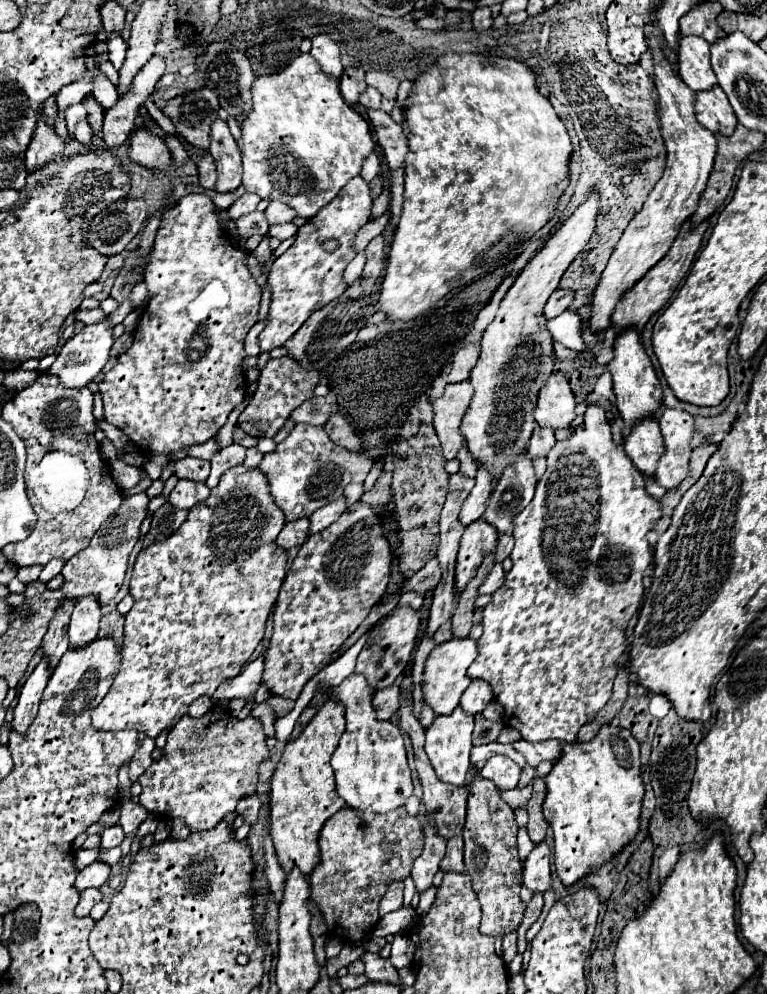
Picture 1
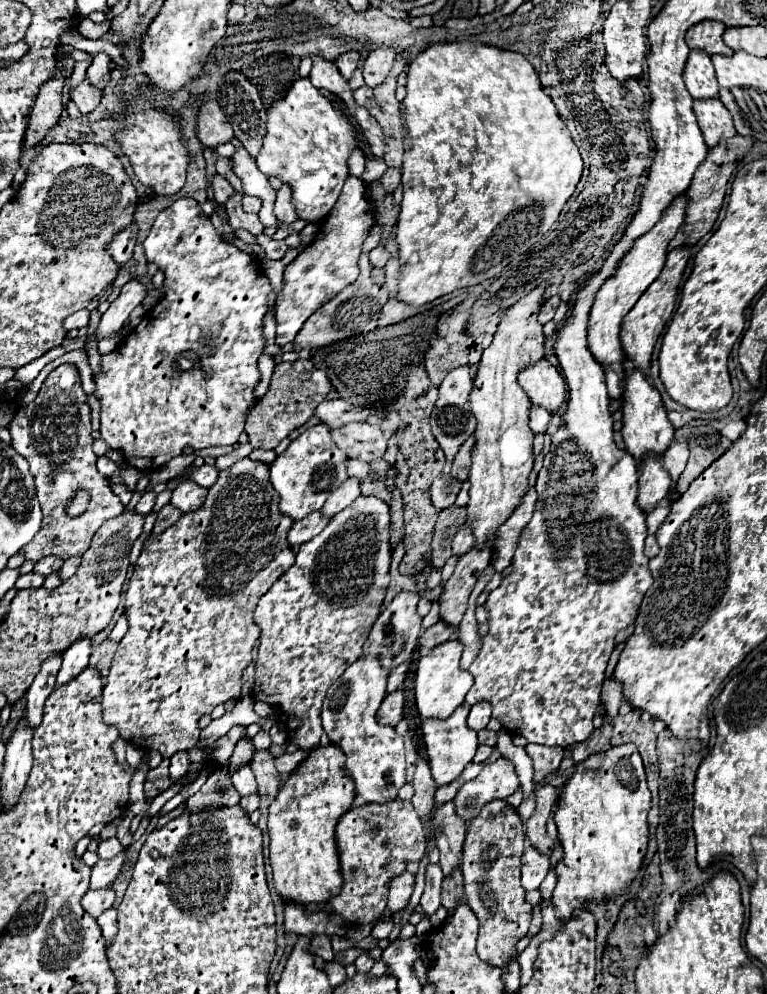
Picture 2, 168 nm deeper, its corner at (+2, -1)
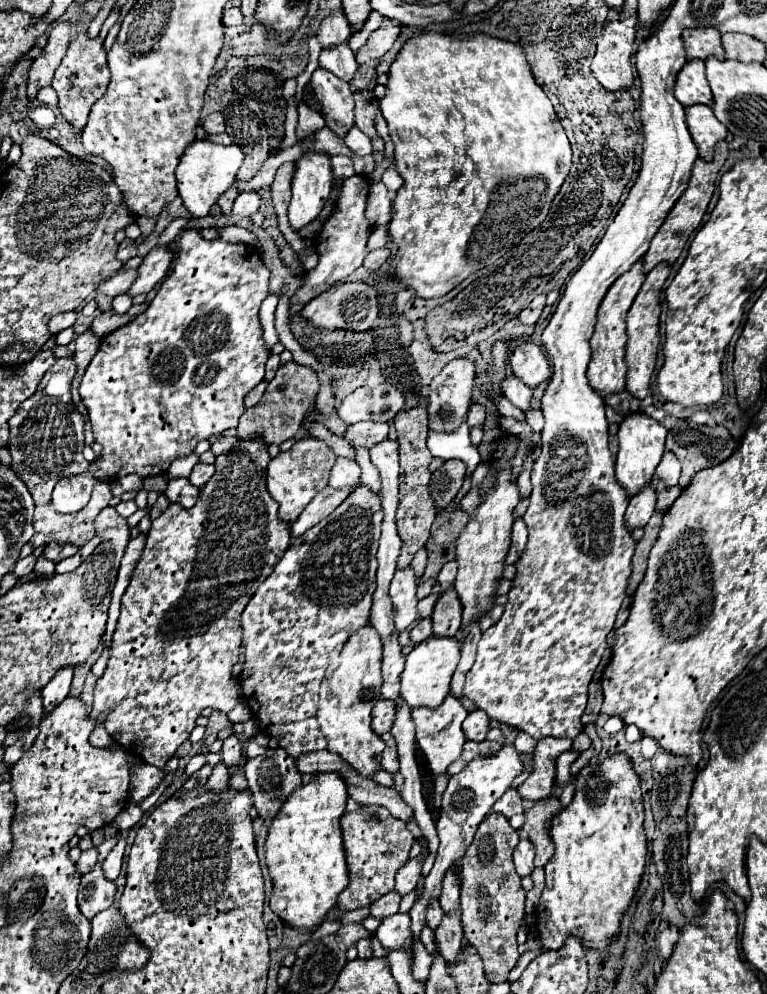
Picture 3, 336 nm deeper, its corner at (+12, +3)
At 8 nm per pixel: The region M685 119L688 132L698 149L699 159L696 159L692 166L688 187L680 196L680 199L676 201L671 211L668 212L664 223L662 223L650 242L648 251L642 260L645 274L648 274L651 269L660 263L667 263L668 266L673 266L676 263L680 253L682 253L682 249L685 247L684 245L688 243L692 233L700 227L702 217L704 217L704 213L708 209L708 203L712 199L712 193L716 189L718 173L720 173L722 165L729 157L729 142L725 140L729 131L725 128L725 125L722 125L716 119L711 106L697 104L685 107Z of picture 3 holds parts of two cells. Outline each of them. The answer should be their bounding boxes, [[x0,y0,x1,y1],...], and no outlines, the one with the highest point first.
[[685,105,729,161],[642,140,729,274]]

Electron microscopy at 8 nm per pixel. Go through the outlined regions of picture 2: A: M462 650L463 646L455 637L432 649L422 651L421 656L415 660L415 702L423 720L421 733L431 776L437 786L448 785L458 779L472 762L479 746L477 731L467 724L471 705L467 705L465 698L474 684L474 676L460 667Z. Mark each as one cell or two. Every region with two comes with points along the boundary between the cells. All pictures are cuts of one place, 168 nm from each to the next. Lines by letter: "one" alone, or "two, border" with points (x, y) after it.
A: two, border (465, 701), (446, 718), (428, 717), (423, 720)

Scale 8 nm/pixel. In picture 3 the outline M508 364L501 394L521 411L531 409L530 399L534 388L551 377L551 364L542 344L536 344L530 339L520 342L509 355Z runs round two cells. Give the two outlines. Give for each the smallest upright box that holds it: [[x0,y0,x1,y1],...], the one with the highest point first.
[[508,339,551,390],[501,369,533,411]]

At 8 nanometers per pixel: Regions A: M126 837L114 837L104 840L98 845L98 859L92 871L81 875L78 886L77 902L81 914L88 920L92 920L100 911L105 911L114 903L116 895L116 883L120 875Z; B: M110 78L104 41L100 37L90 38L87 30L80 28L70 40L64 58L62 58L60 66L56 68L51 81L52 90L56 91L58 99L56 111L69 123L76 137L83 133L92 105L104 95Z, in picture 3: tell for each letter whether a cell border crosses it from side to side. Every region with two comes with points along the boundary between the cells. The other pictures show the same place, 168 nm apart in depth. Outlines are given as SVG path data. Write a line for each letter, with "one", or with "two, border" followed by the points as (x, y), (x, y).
A: two, border (119, 837), (101, 863), (102, 872), (114, 881)
B: one

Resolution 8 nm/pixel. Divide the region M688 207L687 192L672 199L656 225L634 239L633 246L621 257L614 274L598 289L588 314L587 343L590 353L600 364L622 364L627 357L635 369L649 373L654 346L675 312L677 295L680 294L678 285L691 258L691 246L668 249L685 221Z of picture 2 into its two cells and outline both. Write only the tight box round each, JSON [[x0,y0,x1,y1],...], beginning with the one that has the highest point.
[[587,192,688,366],[620,246,691,374]]

